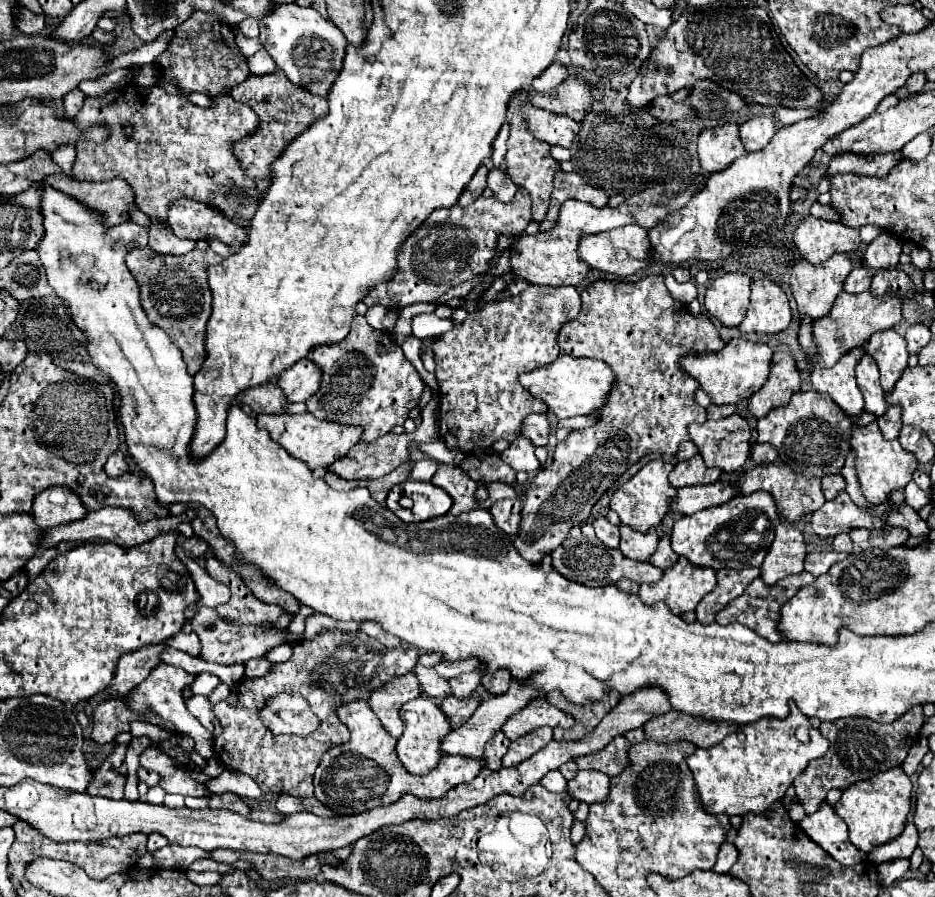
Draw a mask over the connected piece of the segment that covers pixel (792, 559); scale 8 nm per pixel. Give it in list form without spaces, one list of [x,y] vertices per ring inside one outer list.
[[[781,522],[775,528],[775,540],[761,566],[761,578],[765,584],[775,584],[779,578],[799,574],[805,560],[805,540],[797,526]]]

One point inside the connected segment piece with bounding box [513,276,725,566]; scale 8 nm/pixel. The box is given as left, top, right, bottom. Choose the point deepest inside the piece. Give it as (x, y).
(637, 328)

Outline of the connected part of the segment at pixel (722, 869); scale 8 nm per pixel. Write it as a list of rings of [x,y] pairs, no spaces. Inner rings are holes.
[[[725,842],[721,846],[721,850],[719,850],[719,858],[717,858],[715,866],[713,866],[715,874],[727,874],[729,868],[735,864],[735,858],[739,858],[739,852],[733,848],[733,844]]]

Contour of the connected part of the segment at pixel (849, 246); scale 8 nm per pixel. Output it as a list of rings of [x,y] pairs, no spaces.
[[[807,216],[795,230],[795,244],[803,258],[821,264],[835,252],[853,252],[859,248],[859,230],[847,228],[841,222],[827,222]]]

